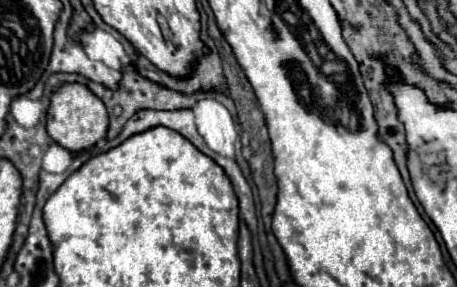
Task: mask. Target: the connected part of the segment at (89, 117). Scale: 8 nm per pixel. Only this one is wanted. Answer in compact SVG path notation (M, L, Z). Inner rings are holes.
M63 83L53 95L47 109L47 133L55 143L69 151L81 151L93 147L107 135L109 117L103 101L83 83Z

